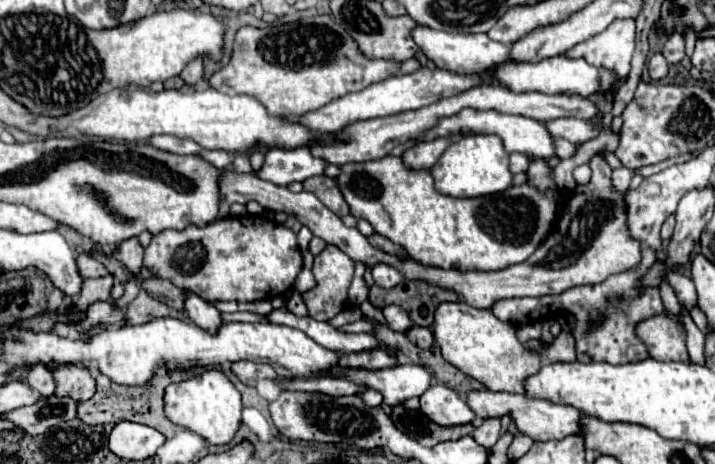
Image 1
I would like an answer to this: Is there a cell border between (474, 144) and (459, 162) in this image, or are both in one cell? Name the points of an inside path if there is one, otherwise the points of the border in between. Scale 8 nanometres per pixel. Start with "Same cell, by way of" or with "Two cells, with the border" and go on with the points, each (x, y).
Same cell, by way of (464, 151)

